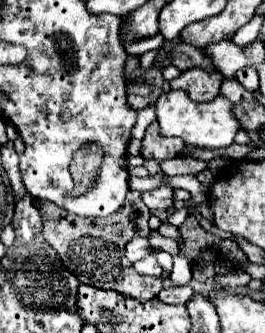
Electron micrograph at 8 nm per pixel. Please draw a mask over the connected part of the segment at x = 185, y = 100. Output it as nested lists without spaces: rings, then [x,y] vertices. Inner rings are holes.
[[[167,91],[155,101],[155,113],[161,137],[179,137],[187,145],[201,149],[225,149],[233,143],[237,131],[241,129],[241,125],[235,123],[235,115],[231,113],[231,103],[223,97],[217,97],[209,103],[195,103],[183,91]]]

